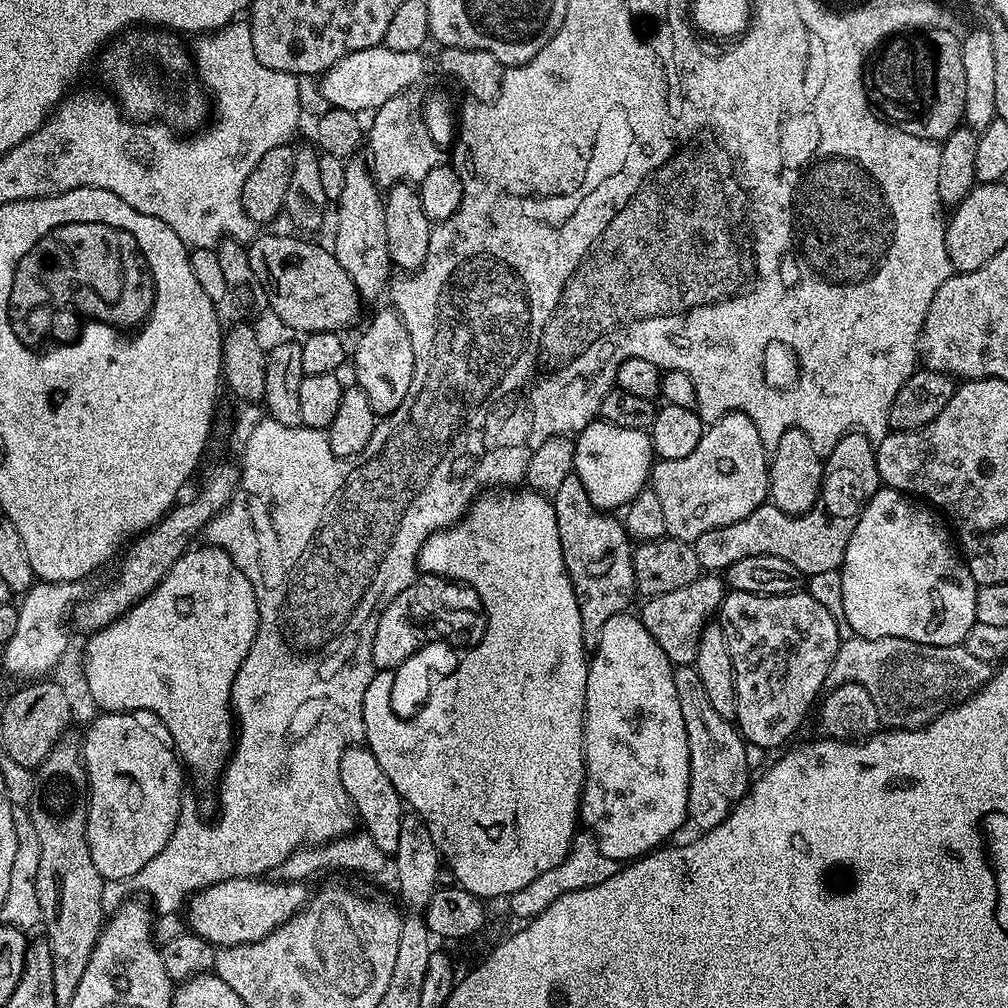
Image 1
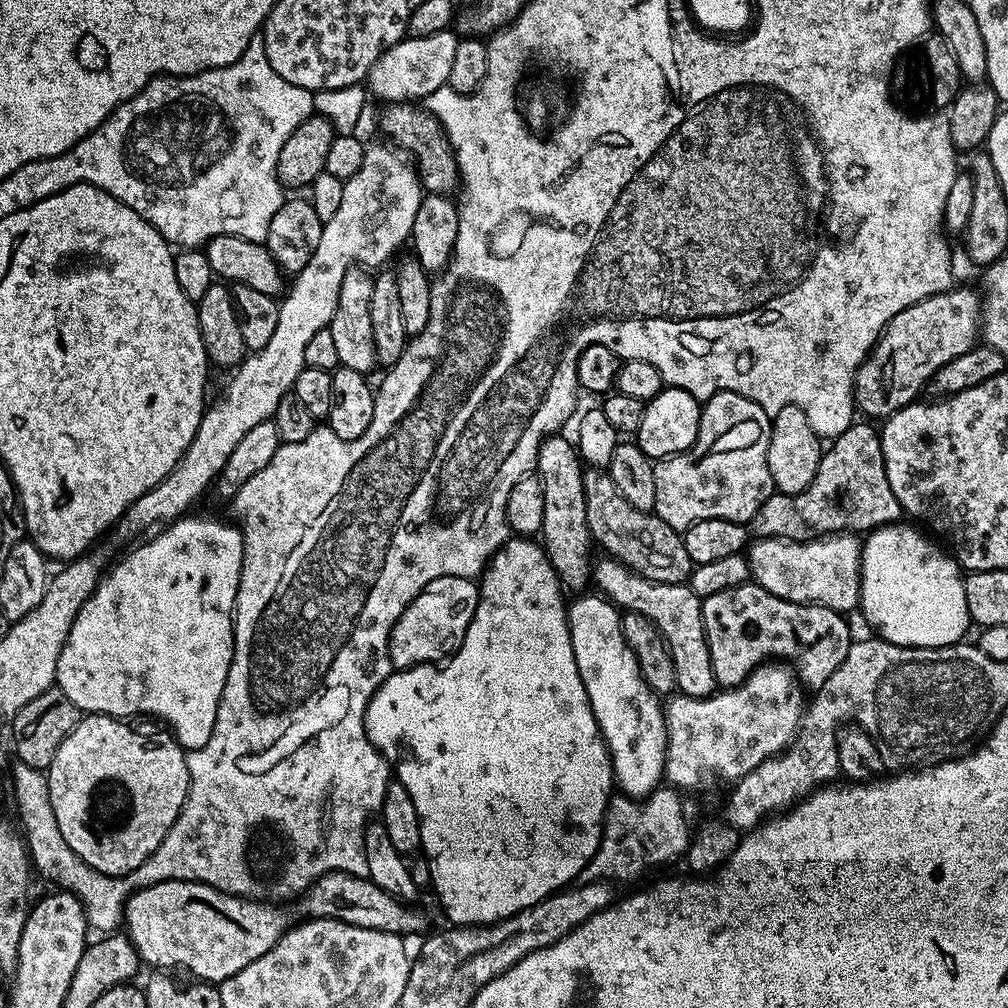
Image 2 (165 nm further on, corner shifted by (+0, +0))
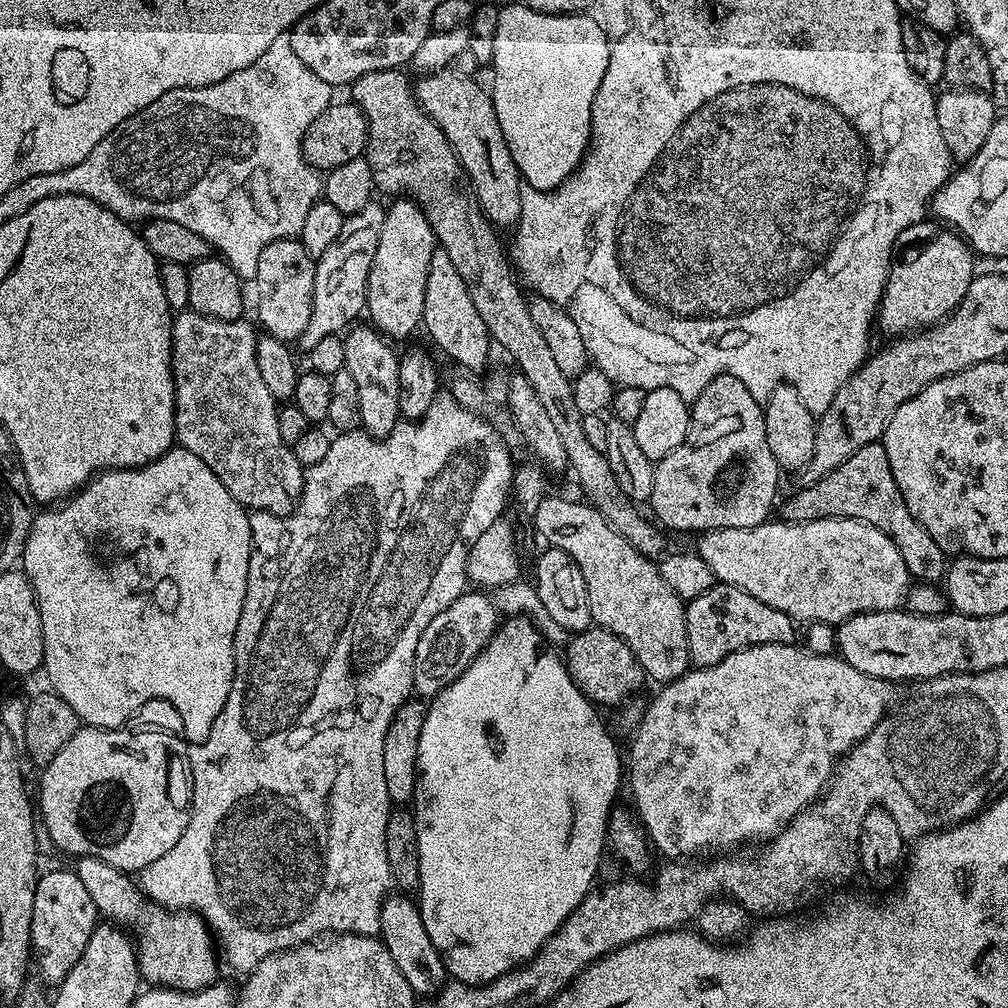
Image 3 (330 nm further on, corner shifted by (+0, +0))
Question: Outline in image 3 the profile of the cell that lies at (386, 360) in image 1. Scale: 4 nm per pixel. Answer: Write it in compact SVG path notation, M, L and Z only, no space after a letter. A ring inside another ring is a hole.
M396 198L391 203L386 208L382 234L368 275L366 316L385 337L396 341L421 327L426 276L430 274L430 260L437 250L438 241L432 223L415 200Z

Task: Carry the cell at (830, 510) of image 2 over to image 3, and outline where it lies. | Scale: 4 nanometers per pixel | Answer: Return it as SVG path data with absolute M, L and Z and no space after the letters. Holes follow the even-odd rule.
M877 442L862 446L842 466L838 466L830 474L826 474L818 482L801 487L784 505L779 505L779 515L785 521L801 524L807 520L821 520L831 516L839 516L842 520L861 520L882 530L898 546L902 554L902 562L906 562L909 577L918 579L928 586L936 586L946 576L946 553L926 534L926 526L922 526L906 510L906 502L902 502L902 494L898 490L898 482L894 482L894 474L890 470L890 458L886 458L883 443Z

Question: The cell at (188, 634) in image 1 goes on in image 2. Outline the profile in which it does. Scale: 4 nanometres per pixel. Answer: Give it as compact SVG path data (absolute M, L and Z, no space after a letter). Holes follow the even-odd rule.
M185 514L185 515L183 515L183 516L181 516L181 517L180 517L180 519L179 519L179 520L174 520L174 521L172 521L172 523L171 523L171 524L169 524L169 525L167 525L167 526L164 526L164 527L161 527L161 528L160 528L160 529L159 529L159 531L157 531L157 532L156 532L156 533L155 533L155 535L153 535L153 536L152 536L152 537L151 537L151 538L148 538L148 539L152 539L152 538L153 538L153 540L148 540L148 539L145 539L145 540L144 540L144 541L143 541L143 542L140 542L140 543L144 543L144 542L145 542L145 544L140 544L140 545L138 545L138 546L137 546L137 548L132 548L132 549L130 549L130 550L129 550L129 552L128 552L128 553L126 553L126 554L125 554L125 556L124 556L124 557L122 557L122 558L121 558L121 560L120 560L120 561L118 561L118 562L117 562L117 564L116 564L116 565L114 565L114 566L113 566L113 568L112 568L112 565L111 565L111 567L109 567L109 568L108 568L108 569L107 569L107 571L105 571L105 572L104 572L104 573L103 573L103 575L101 575L101 578L100 578L100 585L98 585L98 586L97 586L97 588L95 588L95 589L94 589L94 590L93 590L93 592L92 592L92 593L91 593L91 594L90 594L90 598L86 598L86 602L85 602L85 603L84 603L84 604L83 604L83 606L82 606L82 607L81 607L81 608L80 608L80 609L79 609L79 610L78 610L78 614L77 614L77 615L76 615L76 617L75 617L75 618L74 618L74 626L70 626L70 634L69 634L69 635L68 635L68 637L67 637L67 638L66 638L66 646L62 646L62 654L58 654L58 670L57 670L57 671L56 671L56 683L55 683L55 687L58 687L58 688L60 688L60 689L61 689L61 690L62 690L62 694L66 694L66 698L70 698L70 702L74 702L74 706L75 706L75 707L76 707L76 708L79 708L79 709L80 709L80 711L81 711L81 713L84 713L84 714L95 714L95 715L97 715L97 716L115 716L115 717L117 717L117 718L130 718L130 717L128 717L128 716L140 716L140 715L144 715L144 716L157 716L157 718L158 718L158 719L160 719L160 720L165 720L165 722L166 722L166 723L168 723L168 724L169 724L169 726L168 726L168 725L167 725L167 727L168 727L168 728L169 728L169 729L170 729L170 732L171 732L171 735L173 735L173 736L175 736L175 737L176 737L176 740L177 740L177 741L178 741L178 743L180 743L180 746L181 746L181 748L183 748L183 749L185 749L185 750L187 750L187 751L188 751L188 752L193 752L193 751L194 751L194 750L198 750L198 749L199 749L199 748L201 748L201 747L202 747L202 746L206 746L206 742L210 742L210 734L214 734L214 718L215 718L215 717L216 717L216 715L217 715L217 714L218 714L218 702L219 702L219 701L220 701L220 699L221 699L221 698L222 698L222 690L223 690L223 689L224 689L224 687L225 687L225 686L226 686L226 674L230 674L230 662L231 662L231 661L232 661L232 655L233 655L233 654L234 654L234 634L233 634L233 633L232 633L232 630L233 630L233 612L234 612L234 610L235 610L235 594L236 594L236 591L237 591L237 590L238 590L238 584L239 584L239 574L240 574L240 571L241 571L241 570L242 570L242 564L243 564L243 546L244 546L244 533L243 533L243 532L241 532L241 531L240 531L240 529L239 529L239 527L237 527L237 525L236 525L236 524L235 524L235 523L232 523L232 524L227 524L227 522L226 522L226 521L224 521L224 520L215 520L215 518L214 518L214 517L212 517L212 516L192 516L192 515L193 515L193 514Z

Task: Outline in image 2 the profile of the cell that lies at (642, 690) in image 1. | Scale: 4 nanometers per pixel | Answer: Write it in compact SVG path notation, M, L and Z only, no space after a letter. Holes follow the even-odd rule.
M588 594L577 595L580 597L567 605L574 662L578 662L582 686L586 686L594 718L612 755L615 787L623 795L645 798L661 787L665 779L668 749L665 705L658 693L644 680L638 658L626 642L621 609L603 595L584 595Z

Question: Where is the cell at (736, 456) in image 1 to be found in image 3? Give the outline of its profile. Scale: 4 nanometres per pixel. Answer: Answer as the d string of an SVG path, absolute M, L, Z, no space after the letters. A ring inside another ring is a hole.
M719 376L710 381L691 405L688 433L682 446L666 454L666 458L655 461L650 507L656 511L655 519L665 529L677 528L680 532L699 534L709 532L711 528L753 528L769 519L768 511L772 503L773 508L777 503L776 487L780 484L780 476L782 469L776 464L774 454L770 454L770 442L766 442L761 401L755 400L738 378Z

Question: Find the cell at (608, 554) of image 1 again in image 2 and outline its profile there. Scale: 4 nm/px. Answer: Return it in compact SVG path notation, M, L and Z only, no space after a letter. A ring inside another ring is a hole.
M564 434L546 436L536 456L535 471L544 483L544 513L540 532L542 547L548 560L556 568L556 575L565 589L584 590L594 576L594 541L586 518L586 490L582 486L585 465L577 445Z

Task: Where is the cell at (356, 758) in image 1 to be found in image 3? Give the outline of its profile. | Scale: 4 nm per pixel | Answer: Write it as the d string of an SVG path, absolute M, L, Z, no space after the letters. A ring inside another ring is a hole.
M392 894L385 899L380 911L378 936L383 940L386 950L390 950L390 958L394 958L394 966L402 970L402 978L410 982L410 990L417 997L431 998L446 983L444 959L440 957L434 942L430 942L430 934L426 934L426 926L422 922L419 907L408 900L411 899L404 894Z

